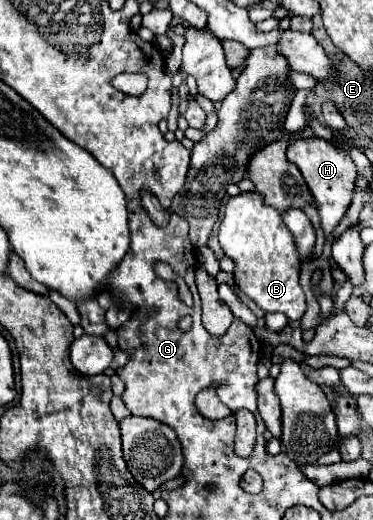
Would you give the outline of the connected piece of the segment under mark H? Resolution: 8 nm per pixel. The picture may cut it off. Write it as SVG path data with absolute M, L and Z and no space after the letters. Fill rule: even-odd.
M311 138L311 140L291 140L289 150L287 150L287 158L289 162L293 162L303 178L307 188L311 190L311 196L315 200L317 212L321 216L321 228L325 238L333 234L333 230L337 228L337 224L341 222L341 218L345 216L345 212L351 206L351 200L355 196L355 178L357 178L357 168L353 164L353 160L349 158L349 154L341 152L339 148L335 148L333 144L321 140L321 138Z

